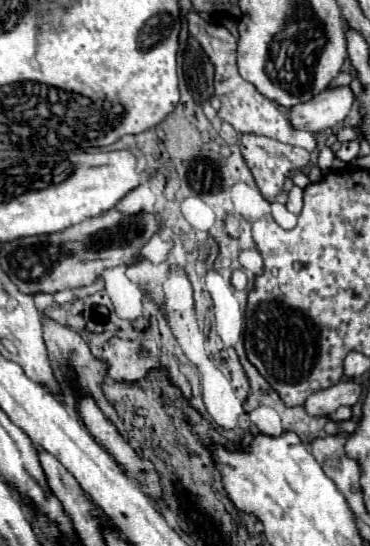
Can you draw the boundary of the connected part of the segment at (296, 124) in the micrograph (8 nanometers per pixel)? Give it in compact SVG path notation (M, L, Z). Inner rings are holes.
M349 88L325 90L313 96L313 100L293 106L289 110L289 122L293 124L293 128L301 128L315 134L341 124L349 114L351 104L353 92Z

